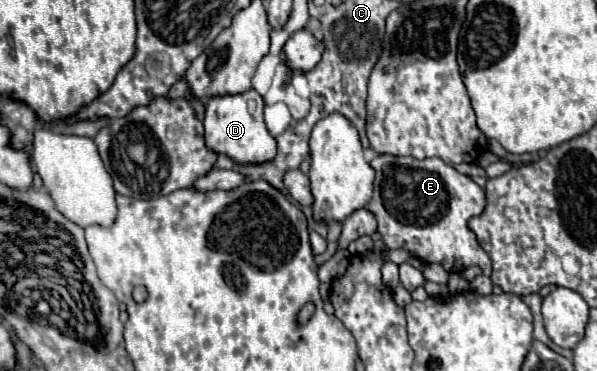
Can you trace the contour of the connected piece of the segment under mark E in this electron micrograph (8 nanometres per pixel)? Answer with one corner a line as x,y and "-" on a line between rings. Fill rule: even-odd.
379,155
371,161
375,169
375,183
373,183
373,197
367,209
377,217
379,233
389,249
405,249
409,255
417,257
425,263
439,263
445,271
455,273
463,271
471,265
483,269
483,275
491,277
491,259
487,251
479,245
477,235
469,229
469,219
479,217
485,211
487,195
471,177
459,173
451,165
443,163
439,157
431,159
415,159
415,157
395,157
395,155

